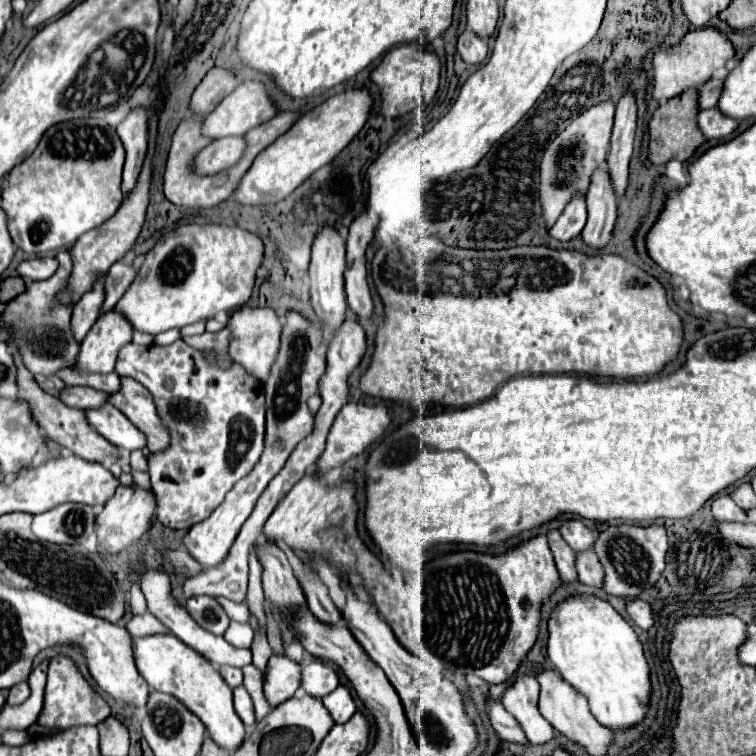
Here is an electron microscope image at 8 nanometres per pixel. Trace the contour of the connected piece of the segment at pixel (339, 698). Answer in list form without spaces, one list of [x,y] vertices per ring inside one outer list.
[[[338,686],[334,692],[326,694],[322,698],[322,702],[328,708],[328,712],[336,724],[348,722],[348,718],[356,712],[356,702],[352,698],[352,692],[346,686]]]

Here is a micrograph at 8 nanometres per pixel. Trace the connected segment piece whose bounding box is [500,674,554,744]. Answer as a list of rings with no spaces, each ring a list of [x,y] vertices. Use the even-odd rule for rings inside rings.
[[[520,674],[500,696],[502,706],[516,718],[532,744],[544,744],[554,734],[554,728],[538,712],[538,692],[538,682],[532,676]]]

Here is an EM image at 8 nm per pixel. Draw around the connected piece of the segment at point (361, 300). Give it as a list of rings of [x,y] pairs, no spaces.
[[[356,260],[352,268],[348,268],[348,272],[344,274],[344,280],[346,280],[346,298],[350,310],[358,318],[370,320],[374,316],[374,298],[370,294],[370,286],[366,280],[364,260]]]

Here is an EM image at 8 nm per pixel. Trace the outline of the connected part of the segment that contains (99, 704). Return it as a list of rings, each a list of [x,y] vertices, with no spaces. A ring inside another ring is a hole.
[[[54,658],[48,666],[48,684],[44,694],[44,708],[38,716],[38,724],[50,730],[68,730],[74,726],[96,726],[110,716],[110,706],[88,686],[88,682],[74,668],[68,658]]]

